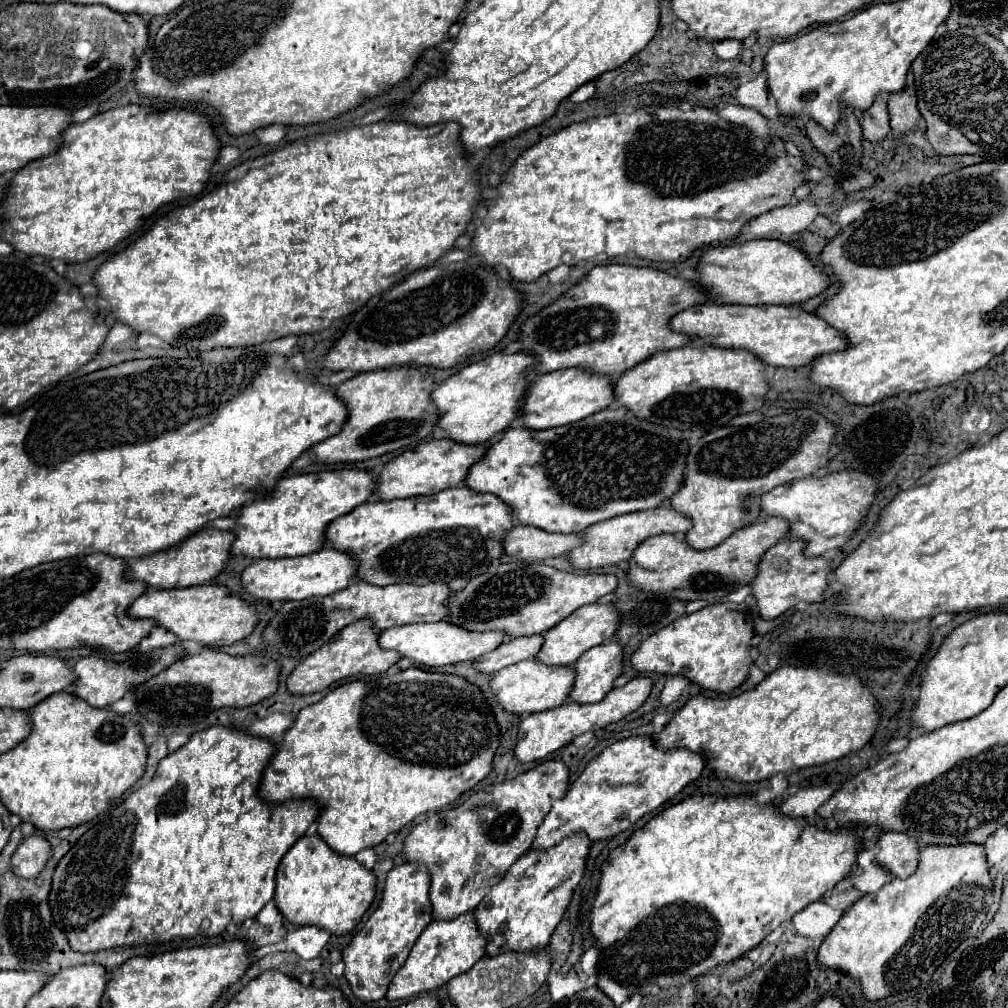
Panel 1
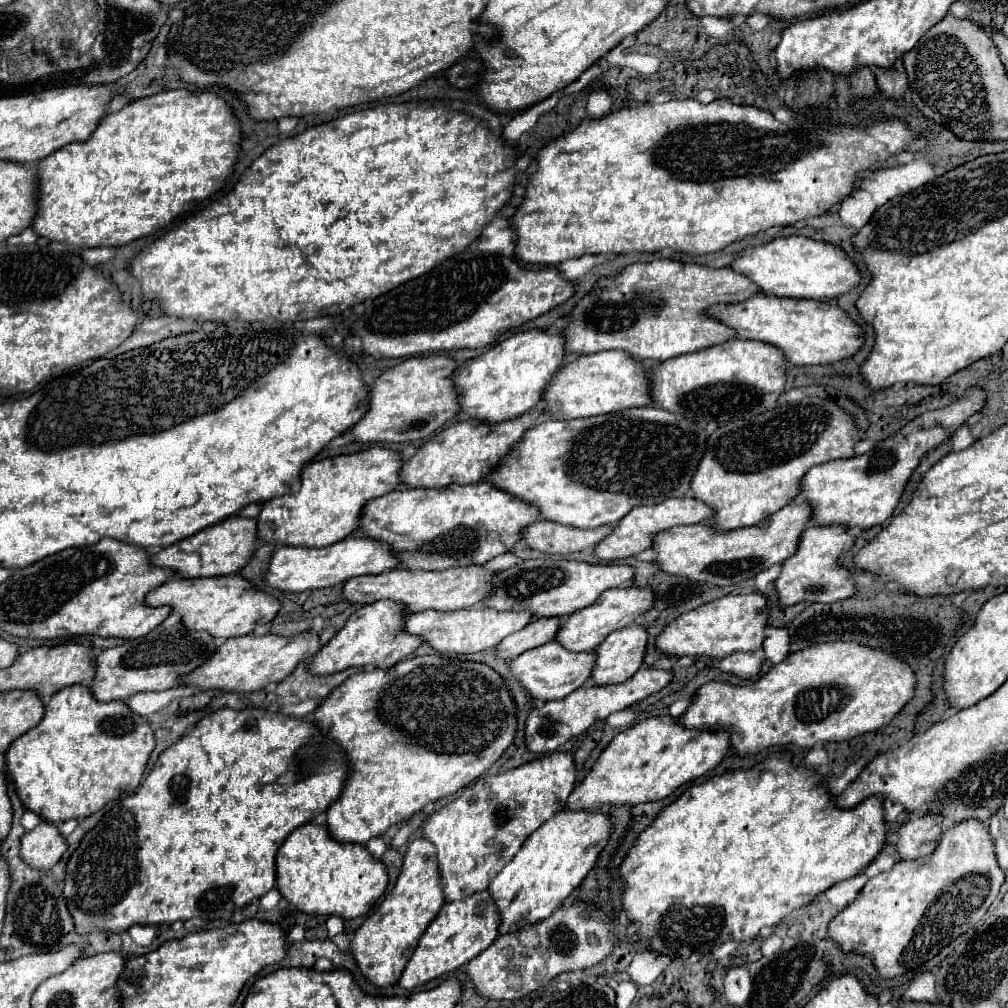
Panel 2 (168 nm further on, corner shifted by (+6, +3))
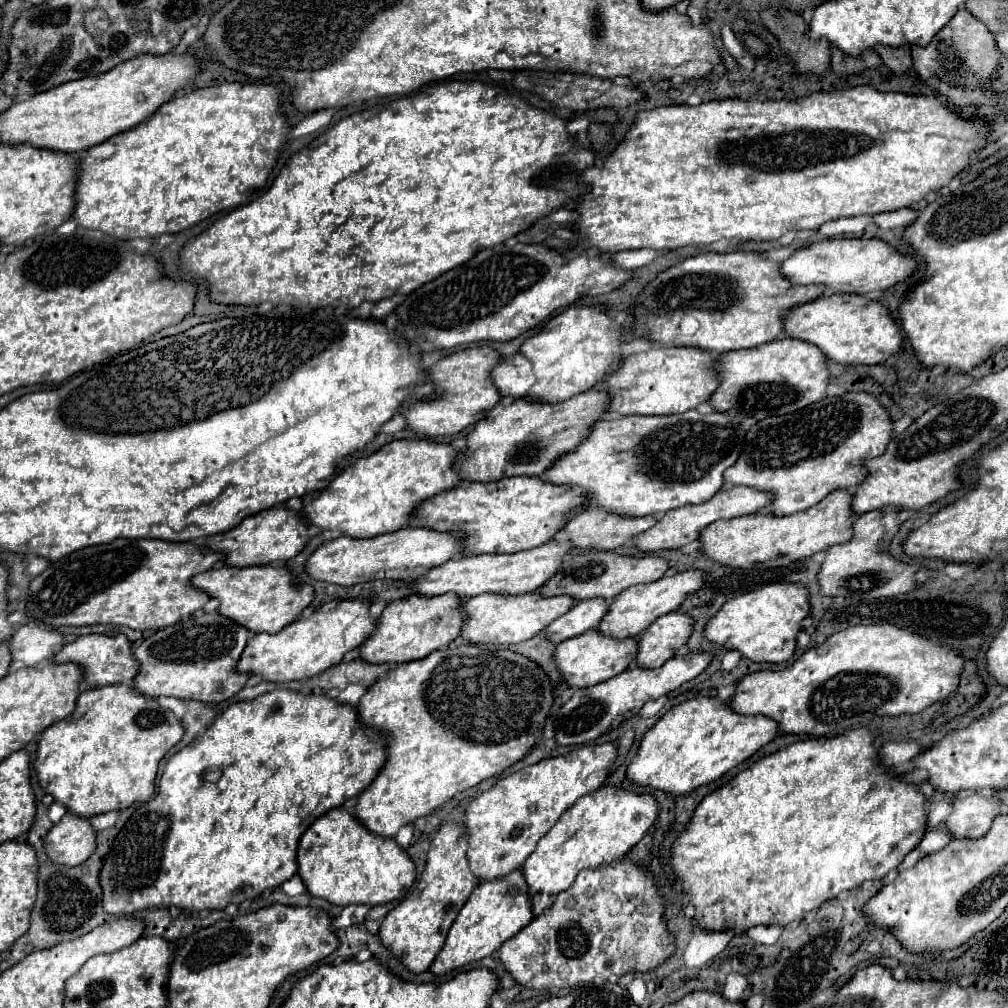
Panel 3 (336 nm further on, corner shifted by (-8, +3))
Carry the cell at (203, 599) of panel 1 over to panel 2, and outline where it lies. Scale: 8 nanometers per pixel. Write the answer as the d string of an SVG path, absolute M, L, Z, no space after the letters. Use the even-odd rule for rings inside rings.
M240 574L216 576L216 578L176 578L168 580L162 586L154 588L146 598L146 606L170 606L172 614L182 618L182 626L186 630L206 630L218 638L232 638L232 636L246 636L252 632L254 624L268 624L276 612L280 610L280 602L274 600L270 594L256 590L248 580Z

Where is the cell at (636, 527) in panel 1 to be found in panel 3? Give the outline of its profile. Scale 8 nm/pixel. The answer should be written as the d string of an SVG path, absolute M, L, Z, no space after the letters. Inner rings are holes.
M732 486L730 490L720 490L716 496L712 496L708 502L704 504L688 504L684 508L676 508L676 510L668 510L668 514L664 514L652 528L648 528L646 532L642 532L634 542L636 548L640 552L658 552L658 550L666 550L666 548L682 548L690 542L694 542L702 528L706 528L708 524L720 520L720 518L736 518L736 516L746 516L758 510L768 508L768 502L772 502L772 494L764 494L760 490L752 490L746 486Z

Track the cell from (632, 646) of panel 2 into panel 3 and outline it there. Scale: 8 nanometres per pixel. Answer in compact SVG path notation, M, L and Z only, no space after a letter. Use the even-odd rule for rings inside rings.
M676 610L662 618L658 618L640 640L636 666L644 668L660 668L666 660L670 660L678 648L682 648L694 628L694 618Z

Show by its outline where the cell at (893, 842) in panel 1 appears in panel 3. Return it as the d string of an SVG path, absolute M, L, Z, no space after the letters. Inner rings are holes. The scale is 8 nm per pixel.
M964 794L954 802L954 812L946 824L954 838L980 838L990 830L996 818L996 802L986 794Z

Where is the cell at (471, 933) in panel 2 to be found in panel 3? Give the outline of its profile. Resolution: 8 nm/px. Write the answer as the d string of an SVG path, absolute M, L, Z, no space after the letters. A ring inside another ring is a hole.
M512 870L502 878L480 882L478 888L470 894L464 908L460 910L456 922L452 924L446 944L436 956L434 964L430 966L430 972L436 976L442 976L446 972L452 972L470 962L478 962L494 954L508 938L518 934L520 928L528 926L532 918L534 918L532 902L528 896L528 884L522 870L516 870L516 872Z

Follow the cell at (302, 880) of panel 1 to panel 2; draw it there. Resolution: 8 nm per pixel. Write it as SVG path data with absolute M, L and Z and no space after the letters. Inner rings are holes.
M304 824L296 828L286 842L280 846L276 854L276 888L296 910L306 914L322 914L322 916L340 916L342 920L358 918L366 914L378 898L384 894L388 884L388 872L382 862L372 858L368 850L360 844L340 844L330 838L326 826L316 824Z

